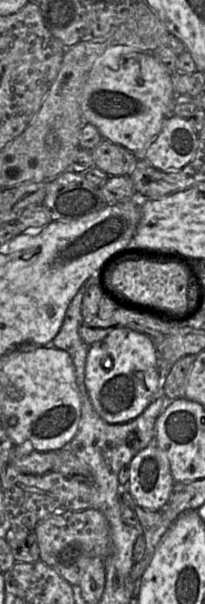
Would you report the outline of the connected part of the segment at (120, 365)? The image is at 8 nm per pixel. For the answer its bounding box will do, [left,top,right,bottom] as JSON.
[85,327,163,424]

